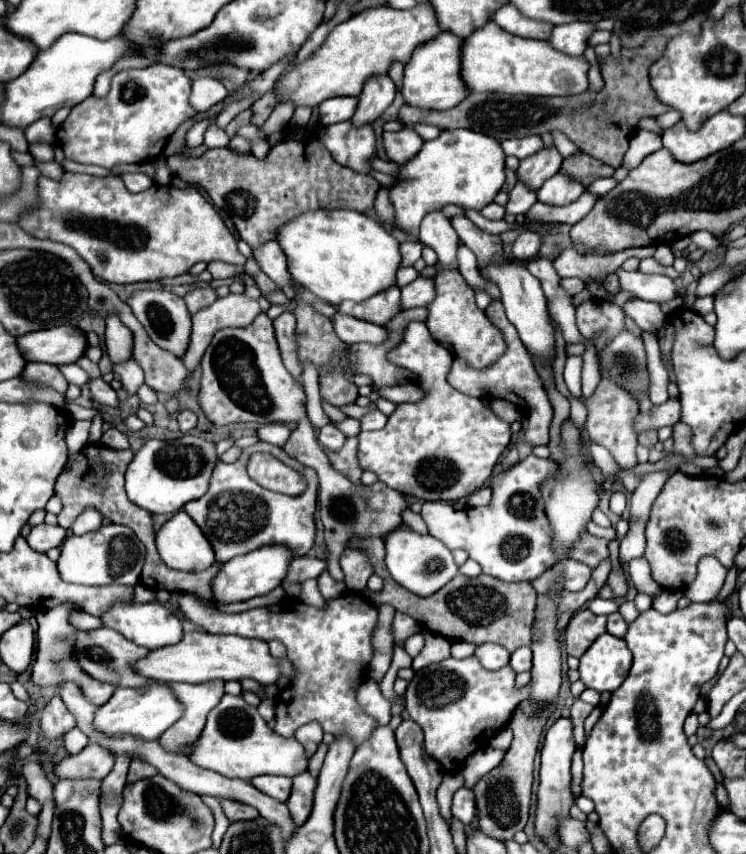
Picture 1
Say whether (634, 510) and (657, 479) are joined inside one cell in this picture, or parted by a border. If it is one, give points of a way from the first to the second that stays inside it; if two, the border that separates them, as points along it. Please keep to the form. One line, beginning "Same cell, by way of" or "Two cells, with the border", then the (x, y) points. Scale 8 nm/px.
Same cell, by way of (644, 495)

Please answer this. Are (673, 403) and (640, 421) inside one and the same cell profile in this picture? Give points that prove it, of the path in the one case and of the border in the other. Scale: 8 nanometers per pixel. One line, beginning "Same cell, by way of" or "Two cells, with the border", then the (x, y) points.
Same cell, by way of (657, 420)

